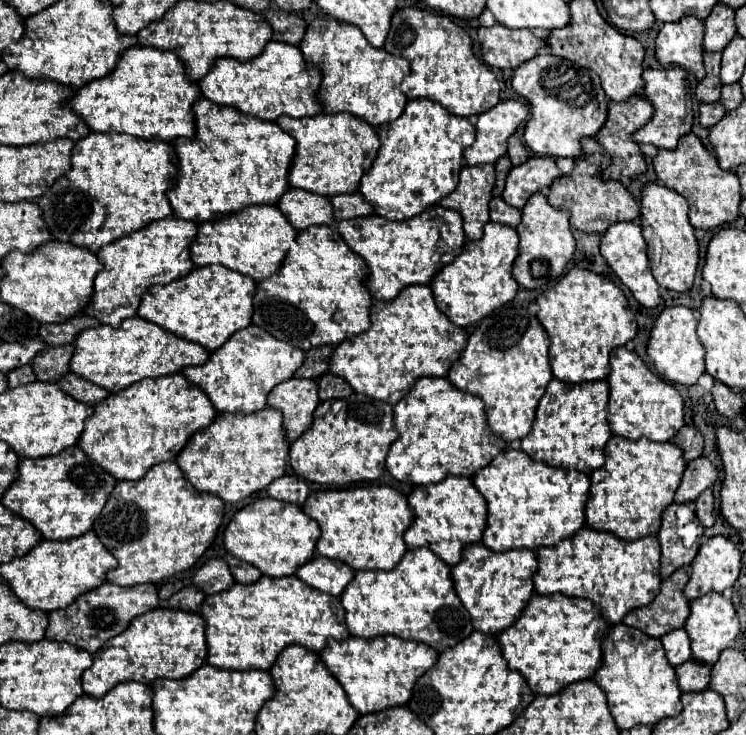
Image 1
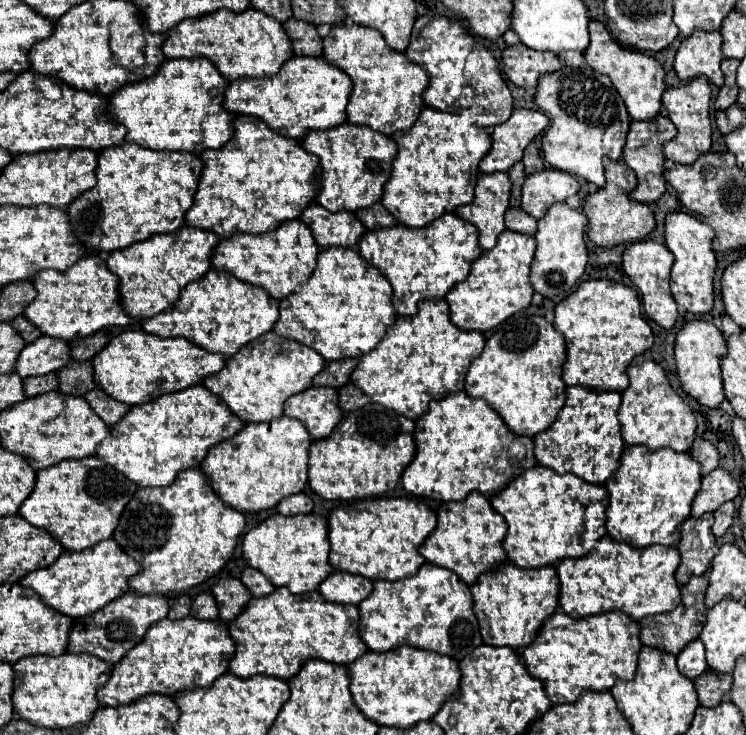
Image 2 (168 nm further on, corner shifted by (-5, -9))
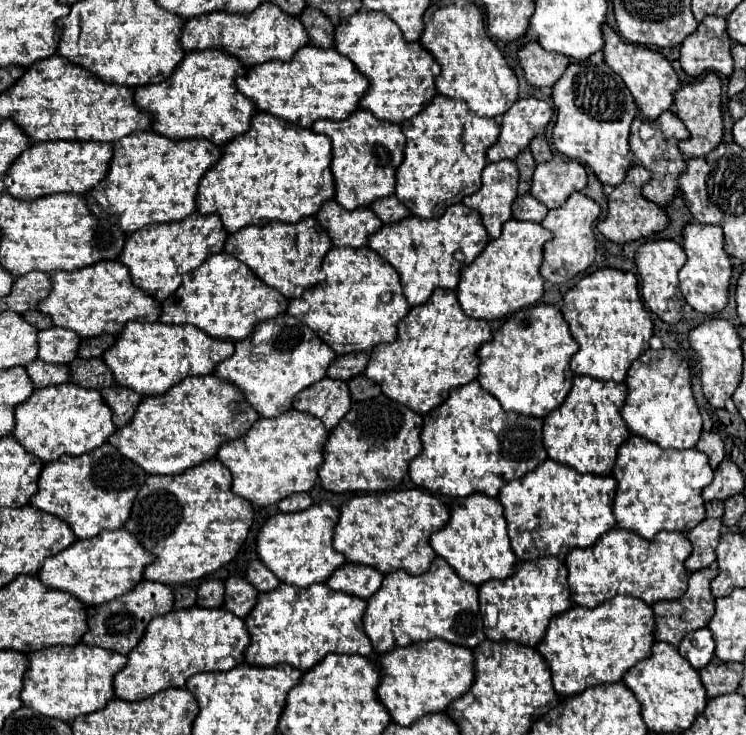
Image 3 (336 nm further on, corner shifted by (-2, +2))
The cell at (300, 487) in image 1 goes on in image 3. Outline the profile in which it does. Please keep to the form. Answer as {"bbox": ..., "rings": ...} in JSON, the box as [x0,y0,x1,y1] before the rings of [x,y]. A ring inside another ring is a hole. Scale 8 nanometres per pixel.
{"bbox":[278,493,312,513],"rings":[[[294,493],[290,497],[284,497],[280,503],[278,503],[278,509],[282,513],[292,513],[292,511],[302,511],[302,509],[308,509],[312,505],[312,499],[308,493]]]}

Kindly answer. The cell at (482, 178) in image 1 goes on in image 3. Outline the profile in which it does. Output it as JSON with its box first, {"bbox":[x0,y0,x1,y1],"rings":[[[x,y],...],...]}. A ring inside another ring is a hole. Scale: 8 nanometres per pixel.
{"bbox":[462,159,518,239],"rings":[[[506,159],[488,163],[482,171],[482,187],[470,197],[464,197],[462,203],[480,213],[488,237],[496,239],[502,231],[502,223],[512,217],[512,201],[516,199],[516,189],[518,177],[514,161]]]}

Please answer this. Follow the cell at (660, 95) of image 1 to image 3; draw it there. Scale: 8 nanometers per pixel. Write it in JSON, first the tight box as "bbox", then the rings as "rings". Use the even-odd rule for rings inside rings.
{"bbox":[674,73,722,159],"rings":[[[706,73],[704,79],[688,83],[678,87],[678,93],[674,93],[674,109],[676,115],[682,119],[686,129],[690,131],[690,137],[686,141],[680,141],[678,149],[682,151],[684,159],[690,157],[702,157],[710,153],[720,141],[722,141],[722,109],[720,109],[720,93],[722,83],[716,73]]]}

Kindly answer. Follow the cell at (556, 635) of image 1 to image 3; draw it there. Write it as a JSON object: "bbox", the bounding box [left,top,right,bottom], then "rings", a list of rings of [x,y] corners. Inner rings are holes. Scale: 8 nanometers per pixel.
{"bbox":[538,595,654,697],"rings":[[[618,595],[602,605],[588,609],[588,607],[570,607],[550,619],[544,639],[538,643],[538,653],[546,659],[552,671],[552,685],[560,697],[582,693],[586,687],[602,685],[602,683],[618,683],[622,681],[624,673],[650,655],[650,647],[654,643],[654,613],[652,607],[640,599]]]}

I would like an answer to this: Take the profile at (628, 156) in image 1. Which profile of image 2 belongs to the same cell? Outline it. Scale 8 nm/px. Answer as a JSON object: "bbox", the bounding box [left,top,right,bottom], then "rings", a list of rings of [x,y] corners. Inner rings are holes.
{"bbox":[623,114,677,204],"rings":[[[661,114],[657,120],[643,120],[643,122],[631,122],[631,130],[629,130],[629,136],[627,136],[627,144],[625,144],[625,152],[623,152],[623,162],[635,170],[637,174],[637,188],[631,192],[629,198],[641,202],[641,204],[653,204],[657,202],[663,194],[665,194],[665,178],[663,178],[663,172],[665,172],[665,156],[663,156],[663,144],[673,140],[677,136],[677,128],[675,124],[665,116]]]}

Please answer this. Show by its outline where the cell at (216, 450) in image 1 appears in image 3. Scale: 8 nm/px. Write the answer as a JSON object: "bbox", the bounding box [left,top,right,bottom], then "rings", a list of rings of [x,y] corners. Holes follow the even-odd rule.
{"bbox":[216,409,328,507],"rings":[[[290,409],[272,419],[260,417],[248,433],[230,443],[226,441],[218,449],[216,459],[232,473],[232,493],[266,507],[292,493],[312,489],[318,467],[322,465],[322,445],[326,437],[328,431],[322,421],[310,413]]]}

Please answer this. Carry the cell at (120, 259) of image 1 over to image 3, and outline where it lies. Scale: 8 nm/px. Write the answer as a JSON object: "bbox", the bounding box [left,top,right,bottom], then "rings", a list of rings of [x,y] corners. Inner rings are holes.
{"bbox":[118,213,228,303],"rings":[[[192,213],[182,221],[164,223],[164,225],[152,223],[128,235],[126,245],[122,253],[118,255],[118,261],[130,269],[132,283],[138,289],[154,297],[158,303],[162,303],[168,295],[172,295],[180,287],[184,273],[190,273],[210,255],[222,251],[226,237],[228,237],[228,231],[224,229],[216,213],[214,215]]]}

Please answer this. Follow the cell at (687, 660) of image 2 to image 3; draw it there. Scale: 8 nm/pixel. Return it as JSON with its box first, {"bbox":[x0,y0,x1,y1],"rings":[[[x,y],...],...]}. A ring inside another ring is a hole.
{"bbox":[678,627,714,669],"rings":[[[704,627],[690,631],[678,645],[678,651],[694,669],[702,669],[714,657],[714,639],[710,629]]]}

